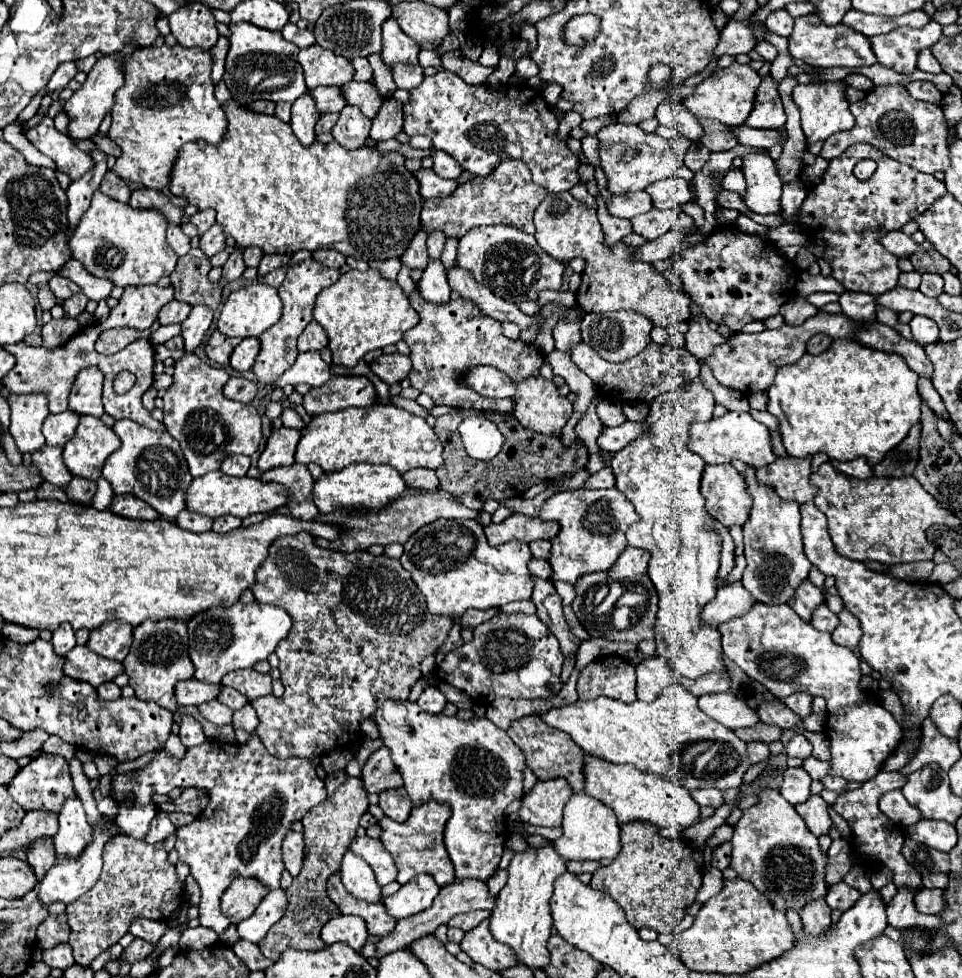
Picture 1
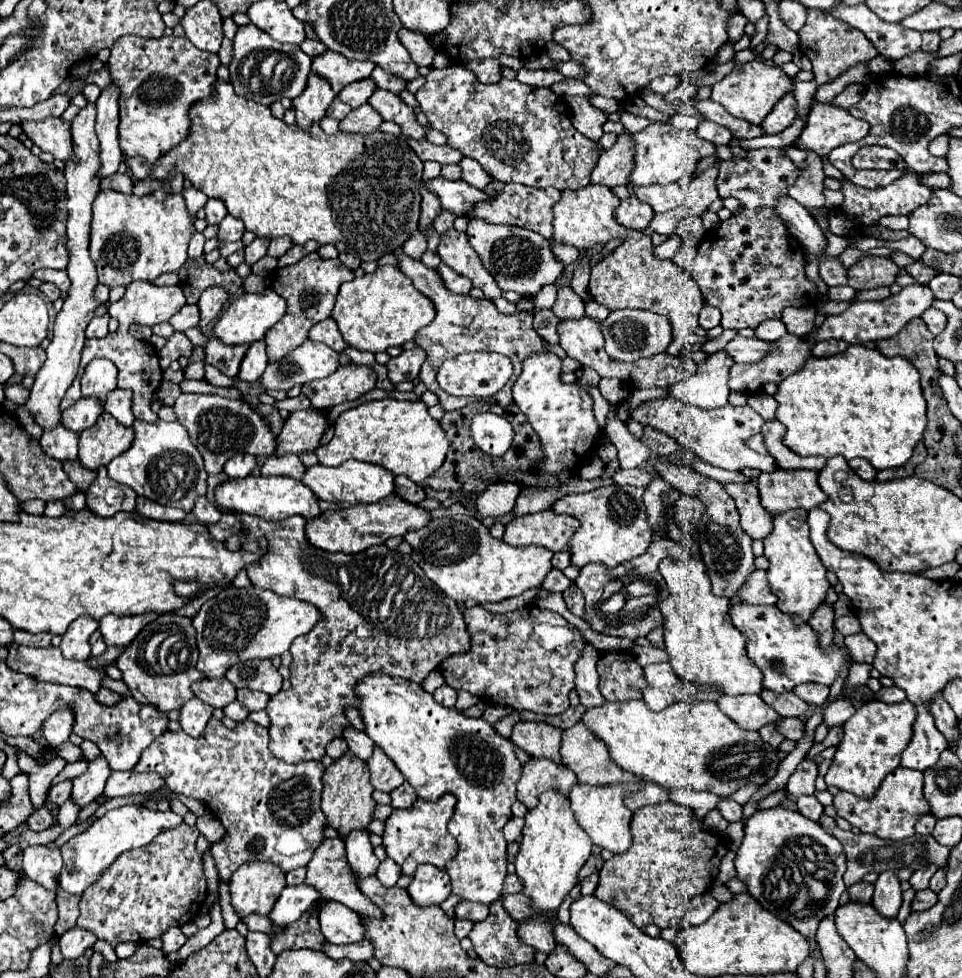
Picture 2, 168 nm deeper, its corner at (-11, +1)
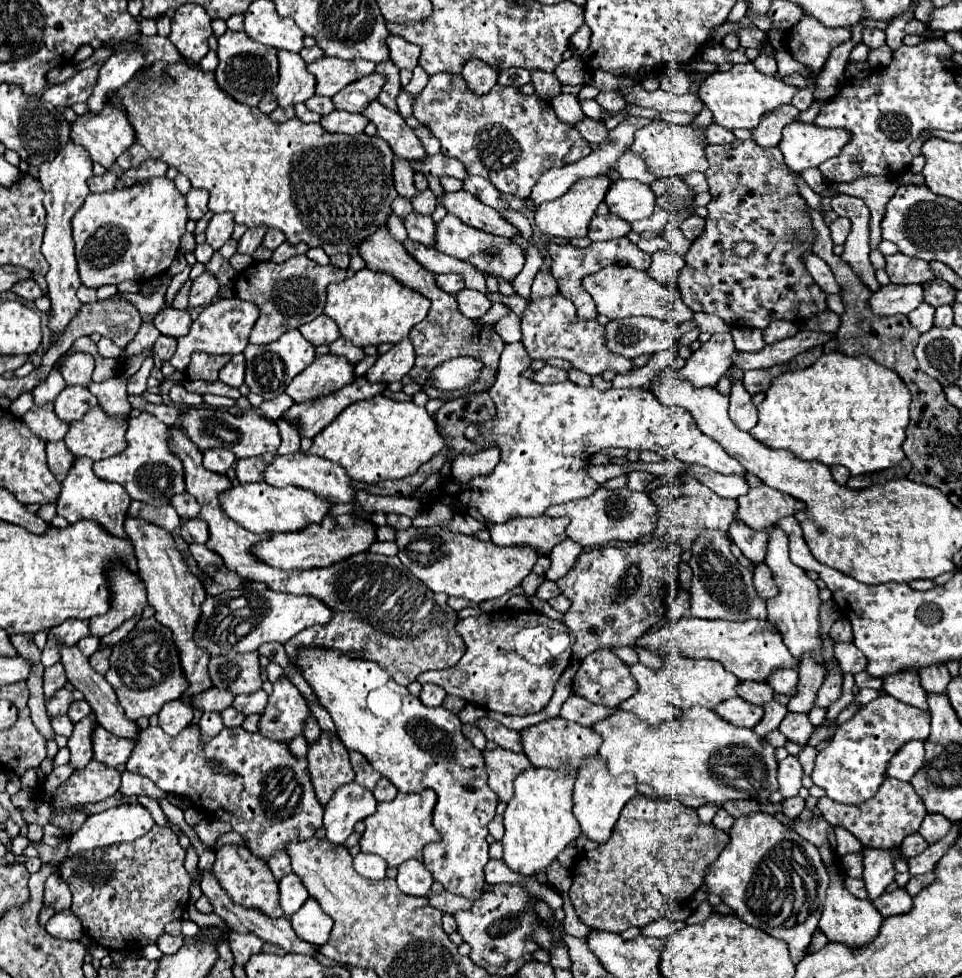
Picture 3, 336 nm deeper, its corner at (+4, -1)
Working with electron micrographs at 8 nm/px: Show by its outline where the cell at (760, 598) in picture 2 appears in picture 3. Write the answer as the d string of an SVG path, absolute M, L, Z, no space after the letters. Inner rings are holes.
M764 563L756 565L756 569L754 569L754 587L756 587L756 593L762 599L770 599L770 597L774 597L778 593L778 589L776 589L776 585L772 581L772 573Z

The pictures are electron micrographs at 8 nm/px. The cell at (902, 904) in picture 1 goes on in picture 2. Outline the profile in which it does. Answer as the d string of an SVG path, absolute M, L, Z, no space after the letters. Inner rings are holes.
M931 863L931 865L927 865L927 867L919 869L919 871L915 871L913 877L911 877L911 887L913 887L915 891L927 889L927 887L929 887L929 879L931 879L931 875L933 875L937 869L939 869L939 867L937 867L935 863Z

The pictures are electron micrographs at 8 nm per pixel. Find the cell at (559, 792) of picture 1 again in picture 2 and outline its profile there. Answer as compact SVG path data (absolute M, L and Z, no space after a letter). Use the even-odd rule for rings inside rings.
M531 757L523 763L523 773L517 783L517 799L527 807L533 809L537 805L537 795L547 789L559 789L561 793L569 795L571 787L577 783L575 773L565 765L559 765L549 759Z

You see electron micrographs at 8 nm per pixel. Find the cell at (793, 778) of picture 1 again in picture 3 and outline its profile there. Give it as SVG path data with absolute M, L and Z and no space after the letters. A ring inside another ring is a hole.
M788 755L784 761L778 763L778 783L780 783L780 793L784 799L798 795L798 789L802 787L802 765L798 757Z

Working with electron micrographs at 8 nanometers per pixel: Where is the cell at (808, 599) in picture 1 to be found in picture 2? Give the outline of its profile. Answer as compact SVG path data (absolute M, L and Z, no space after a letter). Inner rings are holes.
M823 603L815 611L815 617L811 617L809 625L819 635L819 647L821 649L825 649L825 647L829 647L833 643L833 607Z

